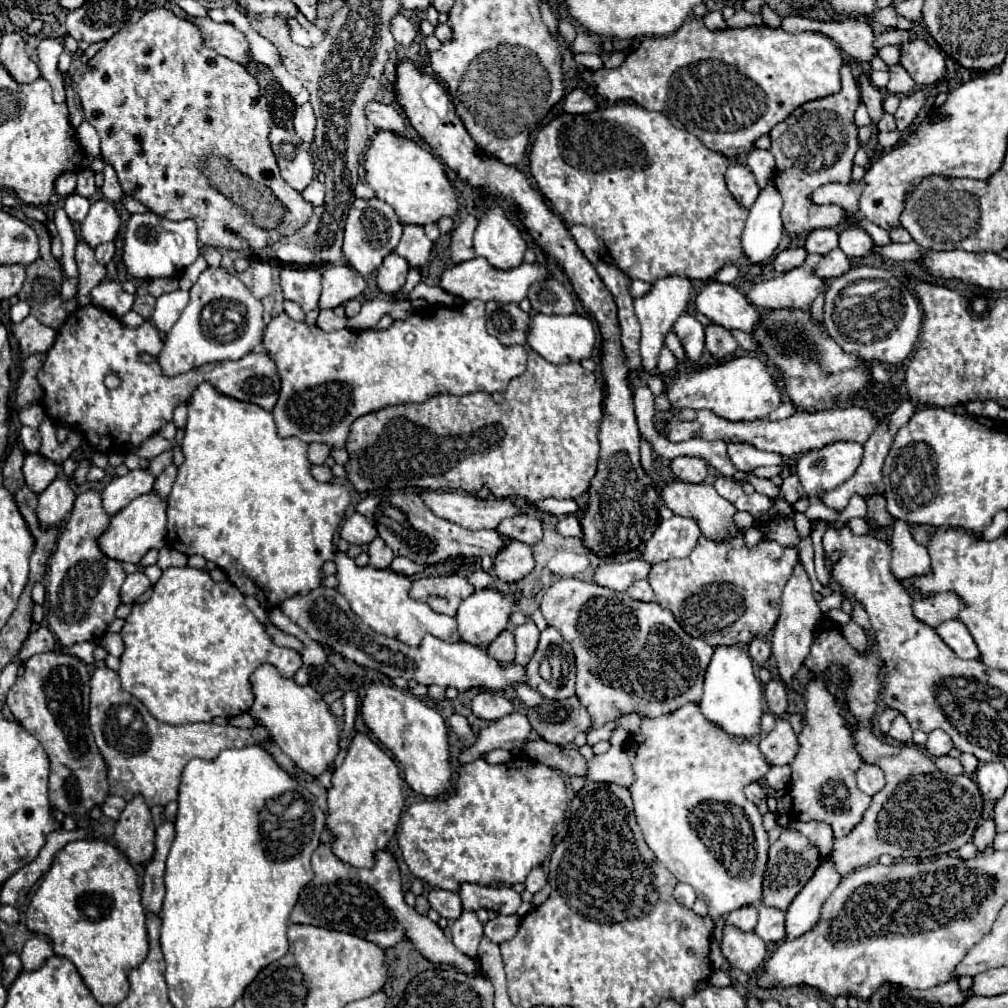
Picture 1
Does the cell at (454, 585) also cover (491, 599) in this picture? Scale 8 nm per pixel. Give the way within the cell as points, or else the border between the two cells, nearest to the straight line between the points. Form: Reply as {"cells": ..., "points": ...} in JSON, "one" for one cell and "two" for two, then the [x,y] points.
{"cells":"two","points":[[455,617],[456,612],[458,611],[460,604],[462,603],[462,600],[465,600],[466,598],[468,598],[468,596],[471,596],[475,591]]}

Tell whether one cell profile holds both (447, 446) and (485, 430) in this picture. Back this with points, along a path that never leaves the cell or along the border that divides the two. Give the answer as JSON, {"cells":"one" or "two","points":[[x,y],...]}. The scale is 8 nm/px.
{"cells":"one","points":[[458,453]]}

